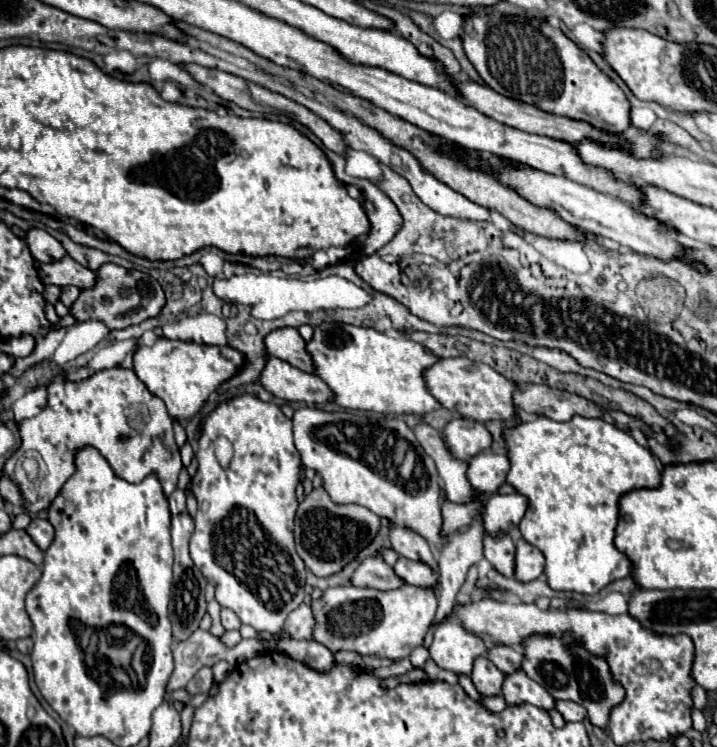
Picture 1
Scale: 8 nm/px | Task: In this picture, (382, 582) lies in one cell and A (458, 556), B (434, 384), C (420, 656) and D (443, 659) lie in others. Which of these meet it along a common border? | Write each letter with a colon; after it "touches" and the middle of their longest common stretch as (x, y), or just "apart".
A: apart
B: apart
C: apart
D: apart

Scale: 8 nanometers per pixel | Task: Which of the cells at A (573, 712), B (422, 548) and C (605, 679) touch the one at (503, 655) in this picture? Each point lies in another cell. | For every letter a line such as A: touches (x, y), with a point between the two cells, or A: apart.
A: apart
B: apart
C: touches (523, 656)

